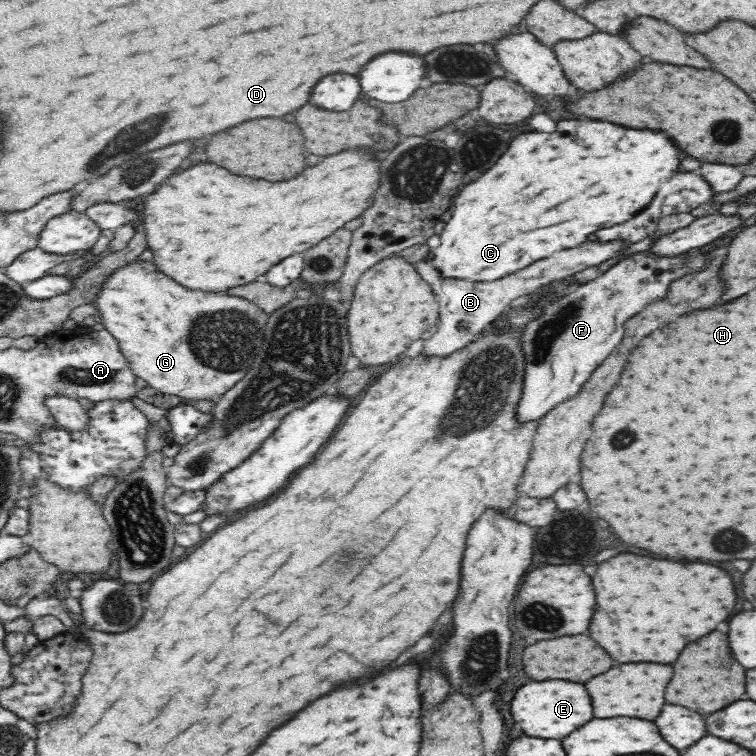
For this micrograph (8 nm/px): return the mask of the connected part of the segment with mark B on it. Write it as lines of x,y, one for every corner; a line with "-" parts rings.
608,240
608,242
584,242
582,246
568,248
564,252
552,254
548,260
540,260
532,264
532,268
516,271
504,279
488,282
465,282
465,280
444,279
428,261
420,260
413,265
420,277
428,282
439,304
439,318
433,331
424,340
424,353
428,355
447,355
456,349
462,348
472,340
478,340
481,332
511,304
520,301
525,294
542,288
552,281
568,278
578,272
595,269
601,262
622,256
628,248
630,241

